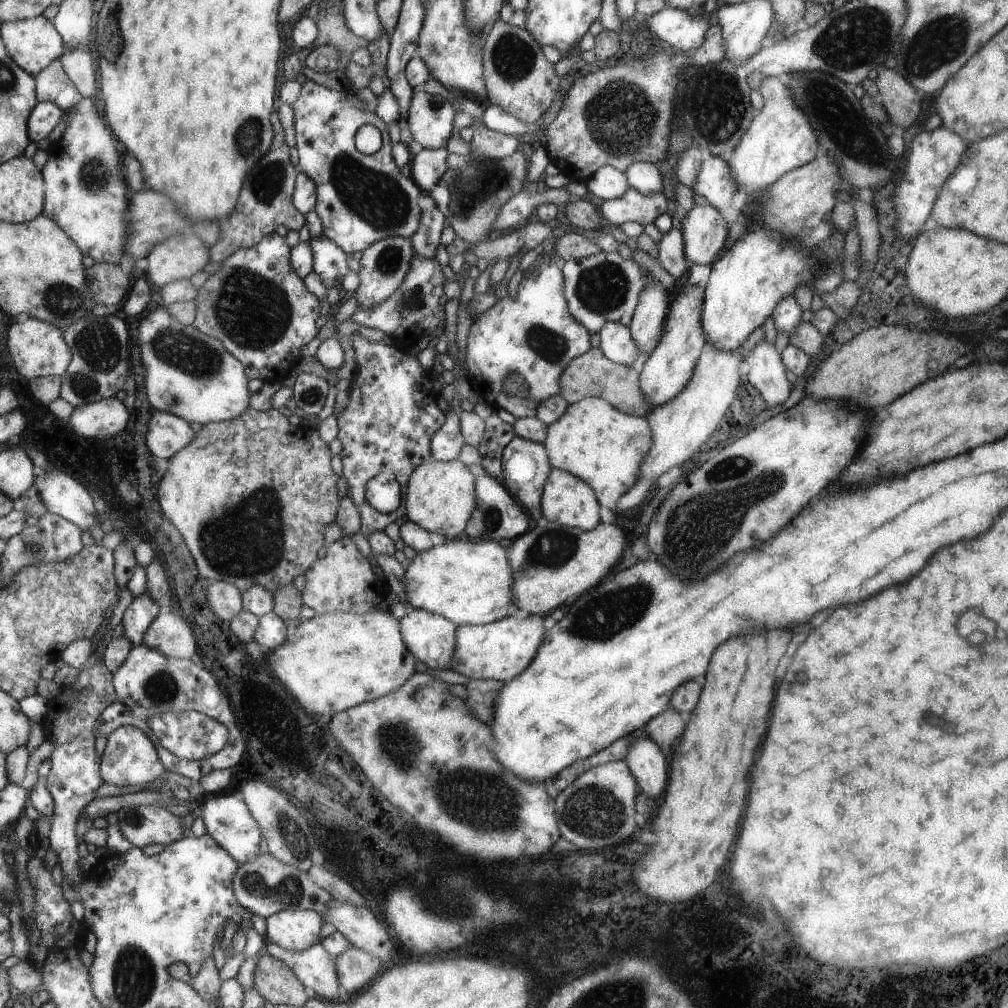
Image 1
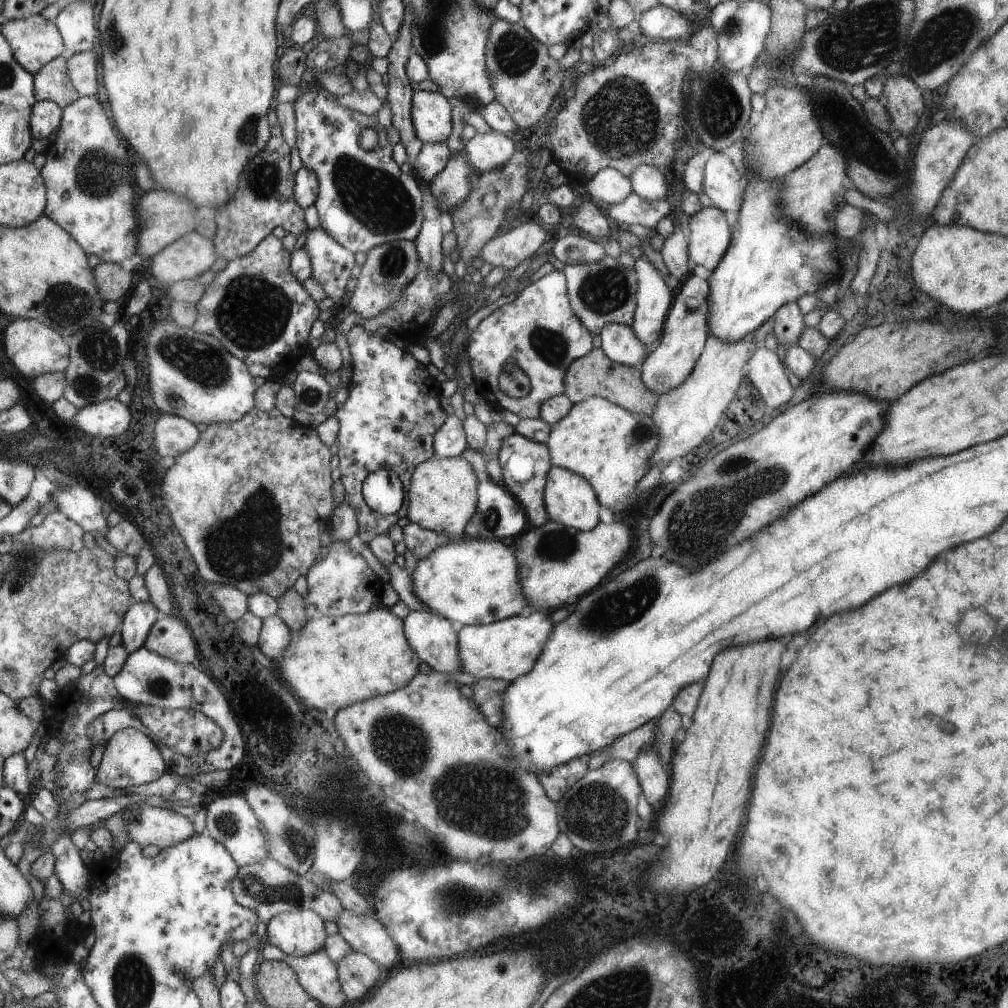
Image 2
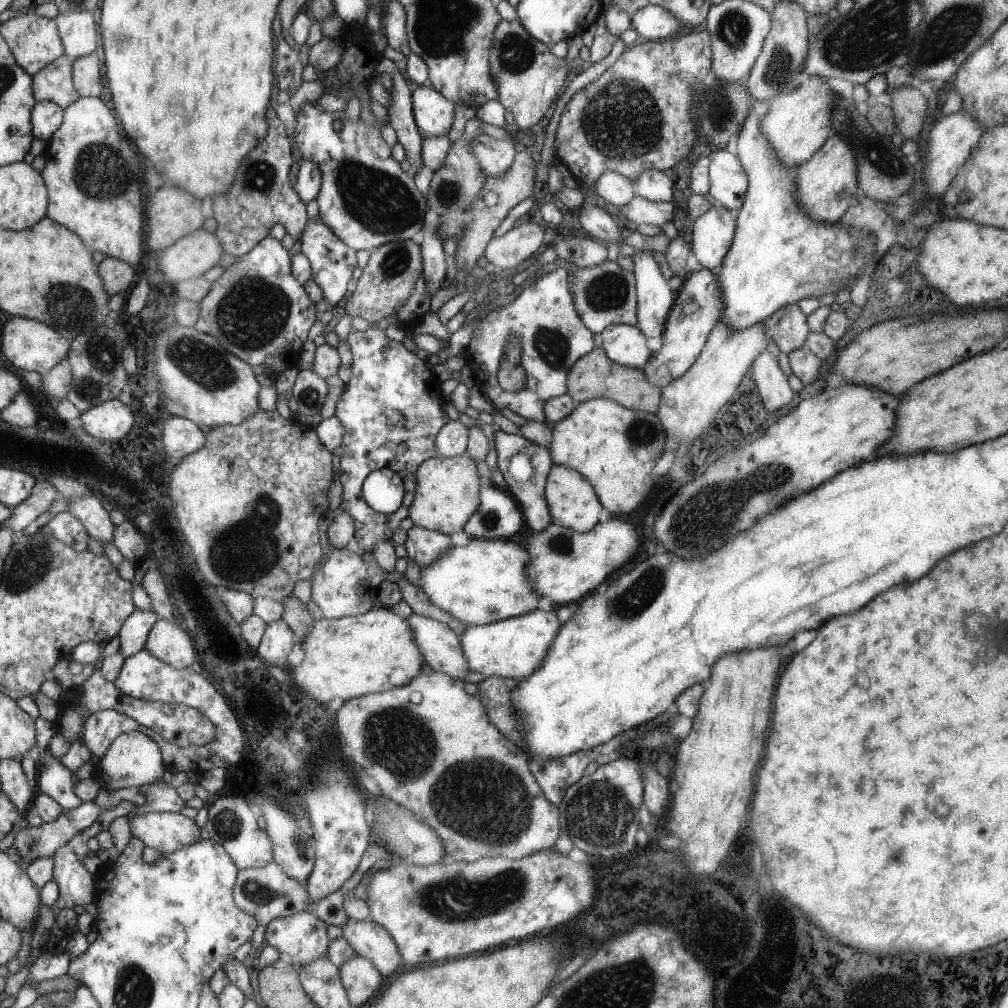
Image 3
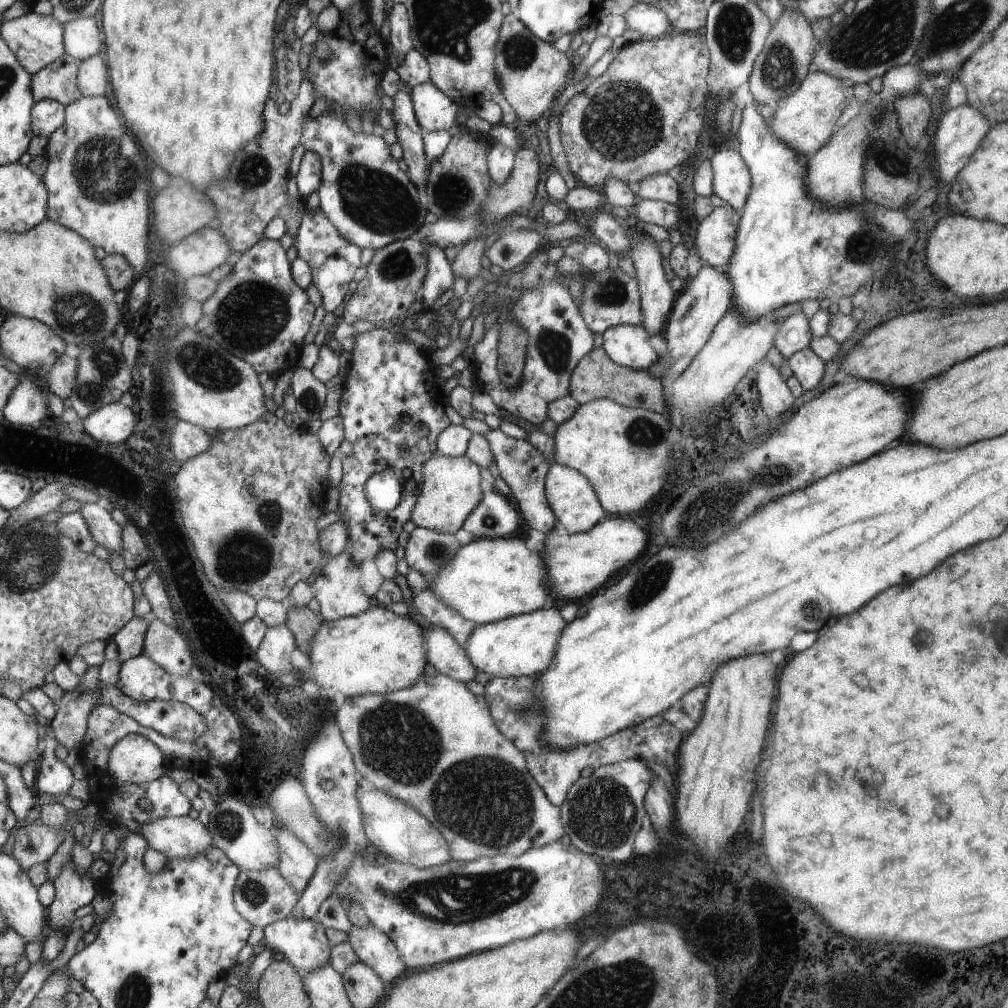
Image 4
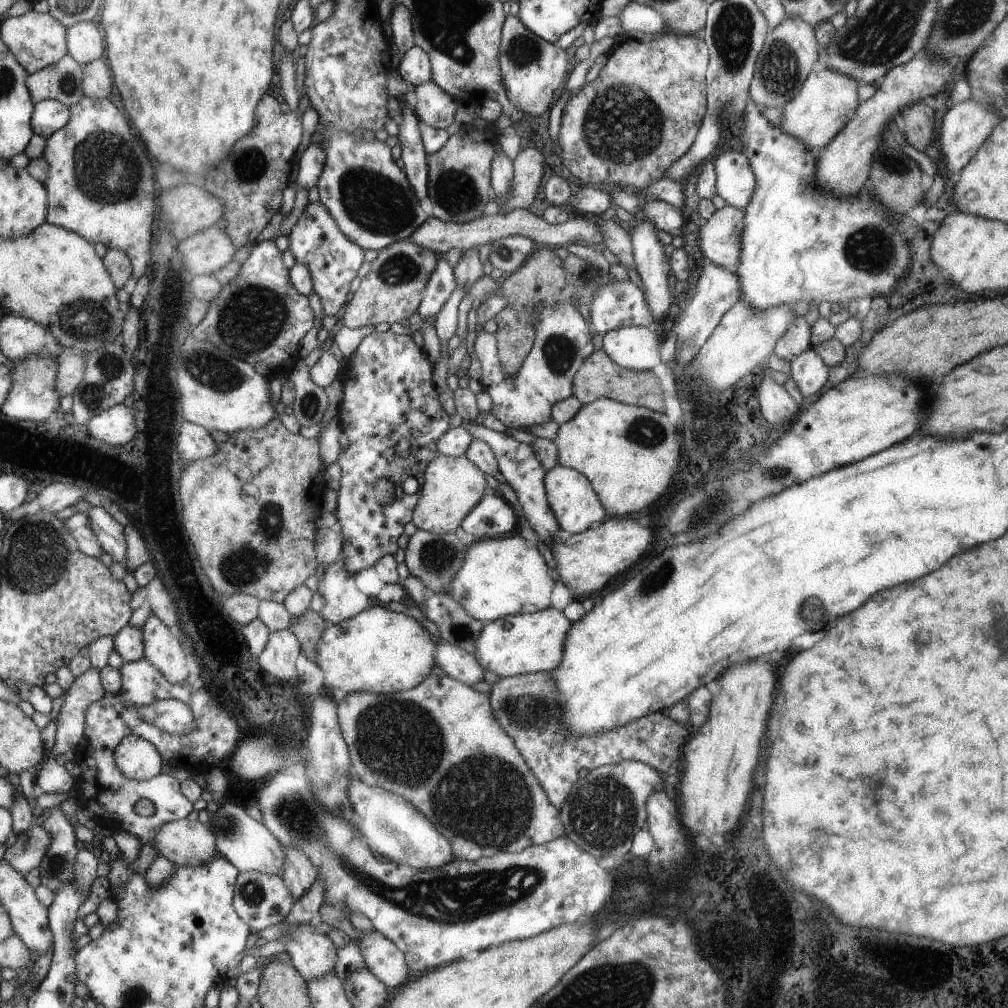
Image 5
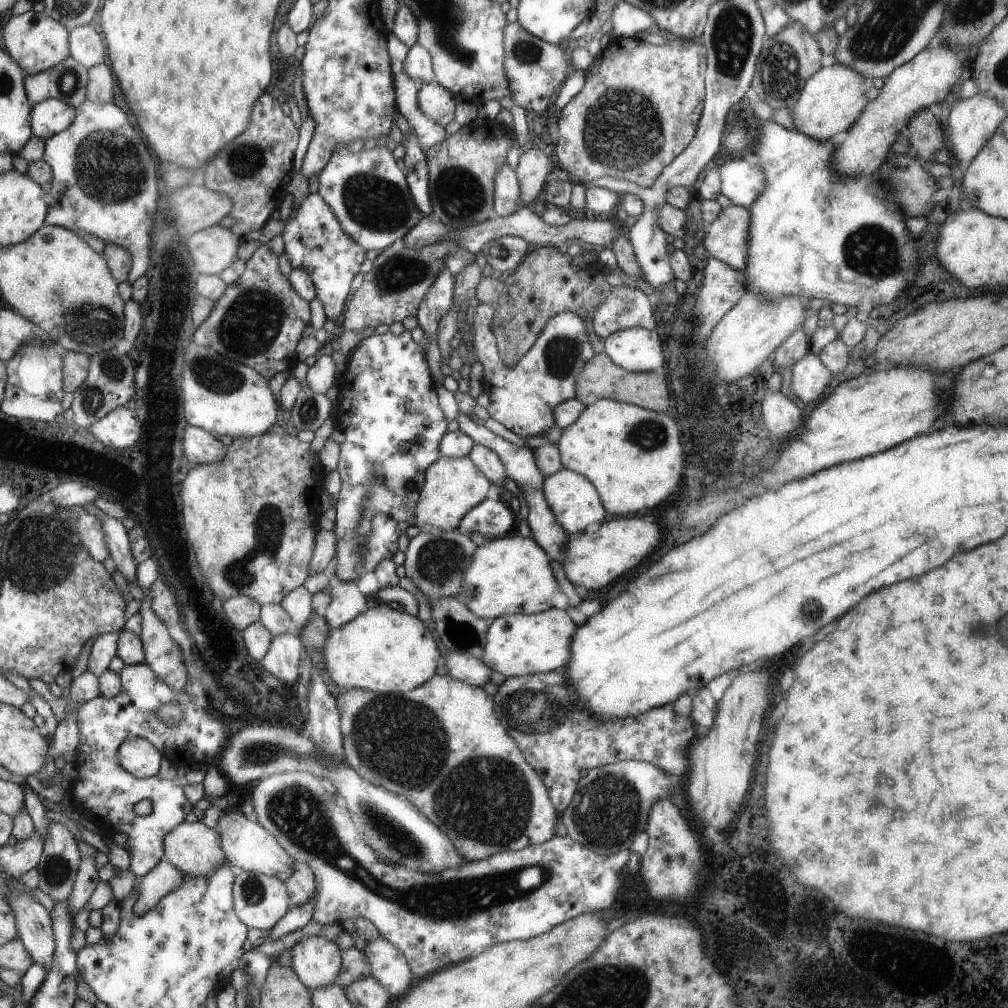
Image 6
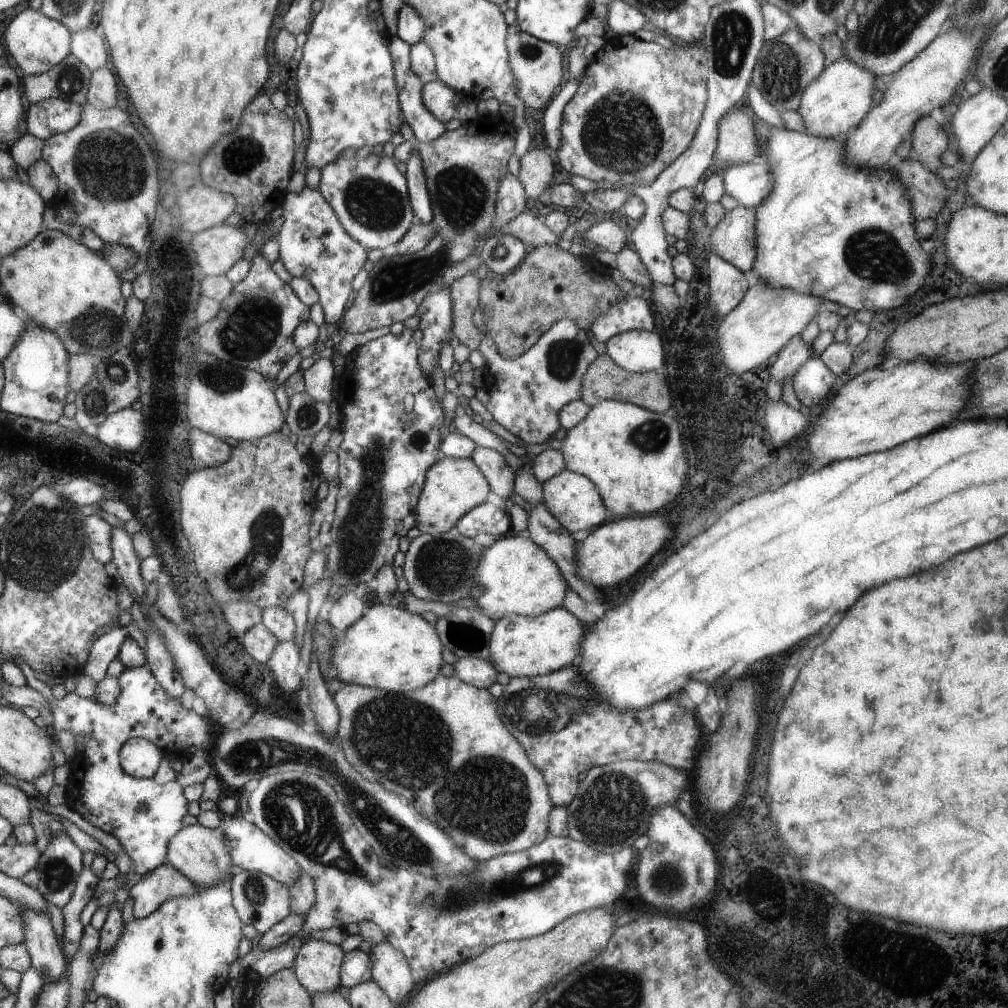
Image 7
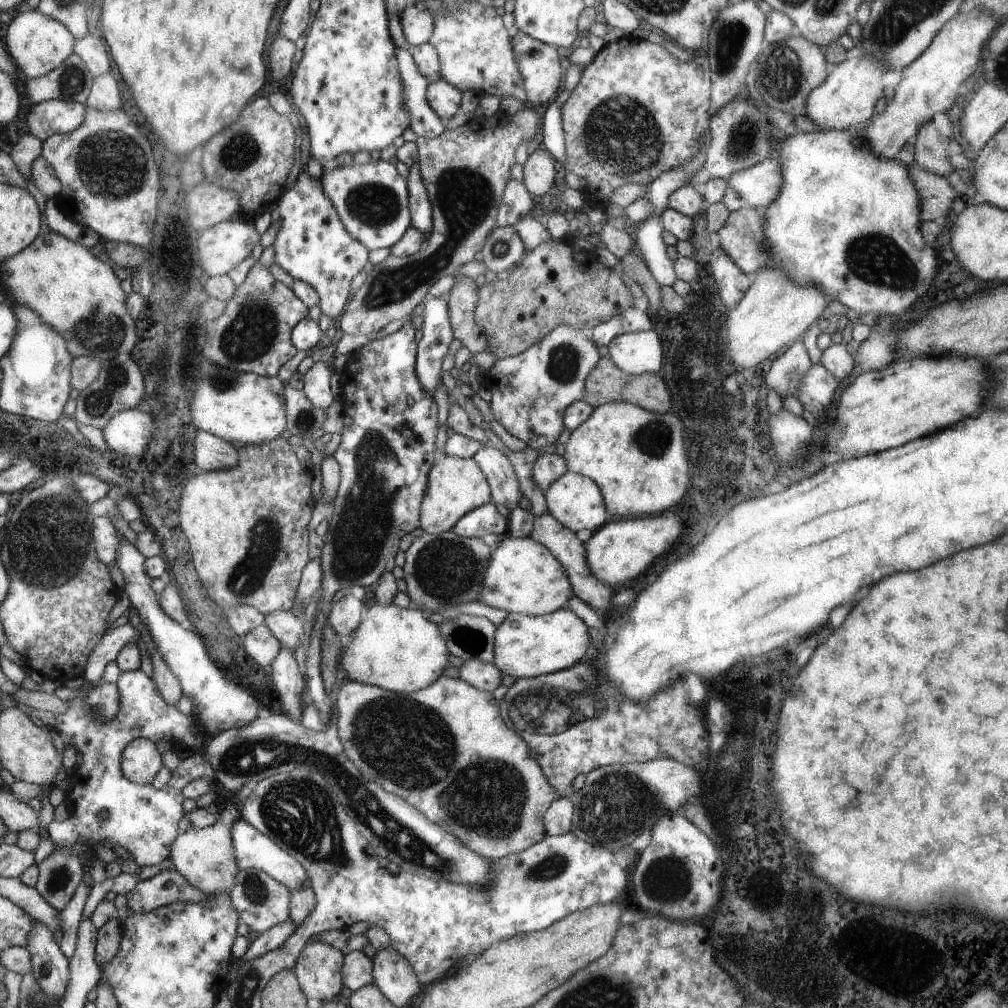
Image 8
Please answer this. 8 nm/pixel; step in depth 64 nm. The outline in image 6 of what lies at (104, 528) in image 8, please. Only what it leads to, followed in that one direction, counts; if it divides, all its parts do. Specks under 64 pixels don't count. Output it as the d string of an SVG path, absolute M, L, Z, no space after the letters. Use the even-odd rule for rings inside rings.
M93 514L81 515L77 523L82 543L90 550L92 557L104 563L111 557L102 520Z

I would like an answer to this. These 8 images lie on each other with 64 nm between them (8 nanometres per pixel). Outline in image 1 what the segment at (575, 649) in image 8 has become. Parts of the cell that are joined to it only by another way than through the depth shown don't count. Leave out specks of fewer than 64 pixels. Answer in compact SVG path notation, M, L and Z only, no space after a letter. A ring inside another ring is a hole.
M541 615L517 619L506 616L482 625L458 625L455 629L454 654L451 670L469 679L491 679L502 683L517 677L527 668L538 652L539 642L545 636Z

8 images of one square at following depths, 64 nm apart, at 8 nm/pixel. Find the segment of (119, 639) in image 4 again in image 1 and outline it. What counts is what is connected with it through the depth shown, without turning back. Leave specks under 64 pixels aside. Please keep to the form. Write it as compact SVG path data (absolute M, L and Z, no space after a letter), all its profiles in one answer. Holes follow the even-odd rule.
M144 592L141 596L135 597L123 614L124 636L128 637L134 646L142 644L142 636L147 627L159 614L158 604Z

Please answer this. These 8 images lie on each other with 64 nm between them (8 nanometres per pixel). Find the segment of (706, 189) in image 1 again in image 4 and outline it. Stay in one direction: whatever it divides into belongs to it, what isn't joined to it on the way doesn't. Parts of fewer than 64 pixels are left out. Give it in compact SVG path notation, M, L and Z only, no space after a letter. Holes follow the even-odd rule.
M725 146L710 158L713 195L733 210L740 211L746 201L751 177L736 149Z

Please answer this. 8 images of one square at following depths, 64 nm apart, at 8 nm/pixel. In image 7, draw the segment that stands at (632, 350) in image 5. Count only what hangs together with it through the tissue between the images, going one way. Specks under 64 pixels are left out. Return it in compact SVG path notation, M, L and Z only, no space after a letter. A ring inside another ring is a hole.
M623 331L604 344L607 356L627 372L651 372L663 364L663 344L655 332Z

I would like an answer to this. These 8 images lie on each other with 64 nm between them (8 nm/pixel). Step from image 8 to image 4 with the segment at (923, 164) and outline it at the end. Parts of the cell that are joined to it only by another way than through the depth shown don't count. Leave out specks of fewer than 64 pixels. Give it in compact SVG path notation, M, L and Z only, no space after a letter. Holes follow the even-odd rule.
M917 92L895 99L891 108L897 113L900 132L906 144L911 148L916 147L930 120L929 100Z

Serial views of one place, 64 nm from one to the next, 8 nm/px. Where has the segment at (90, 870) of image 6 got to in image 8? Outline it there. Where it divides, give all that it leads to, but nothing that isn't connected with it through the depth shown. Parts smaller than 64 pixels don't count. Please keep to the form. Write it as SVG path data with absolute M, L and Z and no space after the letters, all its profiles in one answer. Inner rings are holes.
M83 882L76 892L76 895L71 899L65 910L60 910L59 913L64 918L63 926L61 926L61 952L67 958L73 958L76 953L78 945L78 932L81 921L83 920L83 908L87 902L87 895L89 894L89 887Z

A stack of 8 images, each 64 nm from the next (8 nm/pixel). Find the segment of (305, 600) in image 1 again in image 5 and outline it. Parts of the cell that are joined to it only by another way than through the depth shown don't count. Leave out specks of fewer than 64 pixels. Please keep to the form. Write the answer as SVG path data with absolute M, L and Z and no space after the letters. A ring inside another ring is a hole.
M342 557L337 558L330 565L324 567L323 578L317 584L317 591L324 600L324 606L320 610L320 615L325 620L326 624L337 624L341 621L346 621L356 614L359 614L367 606L367 597L365 594L359 594L359 590L353 584L353 575L346 573L343 566Z

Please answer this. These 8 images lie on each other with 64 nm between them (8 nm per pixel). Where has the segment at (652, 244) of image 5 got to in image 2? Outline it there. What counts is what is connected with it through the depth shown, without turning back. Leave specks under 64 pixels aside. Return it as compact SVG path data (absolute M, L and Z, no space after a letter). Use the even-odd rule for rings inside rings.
M643 254L634 260L632 269L637 276L637 304L630 327L644 343L649 344L661 336L672 303L671 291Z

